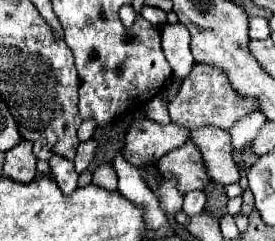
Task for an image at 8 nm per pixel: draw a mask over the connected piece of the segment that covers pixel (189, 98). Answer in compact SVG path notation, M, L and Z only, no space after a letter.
M195 64L189 76L183 80L175 100L169 102L171 122L187 130L195 130L199 126L219 126L223 130L229 130L237 120L255 110L259 110L259 102L255 98L241 96L231 86L227 74L221 68L209 64Z

